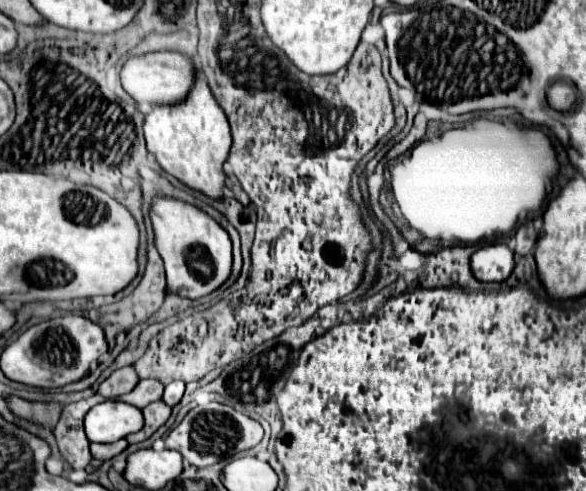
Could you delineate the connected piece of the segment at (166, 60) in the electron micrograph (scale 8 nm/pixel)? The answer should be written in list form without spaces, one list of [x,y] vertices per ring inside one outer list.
[[[150,52],[142,56],[130,56],[120,70],[122,88],[138,104],[164,104],[180,102],[192,86],[192,60],[180,52]]]

